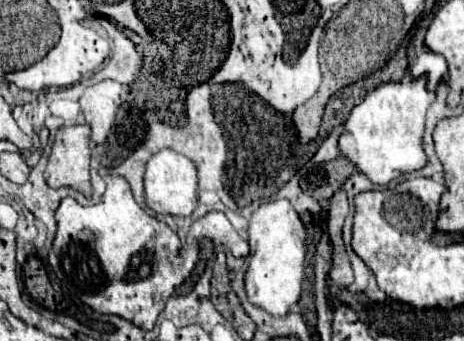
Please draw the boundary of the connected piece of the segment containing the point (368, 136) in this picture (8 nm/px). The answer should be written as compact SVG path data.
M427 77L383 83L373 89L359 105L353 107L345 129L347 135L339 137L341 153L357 165L373 183L387 185L389 181L419 171L427 165L427 155L423 149L425 115L429 105L435 101L435 93L425 89Z

